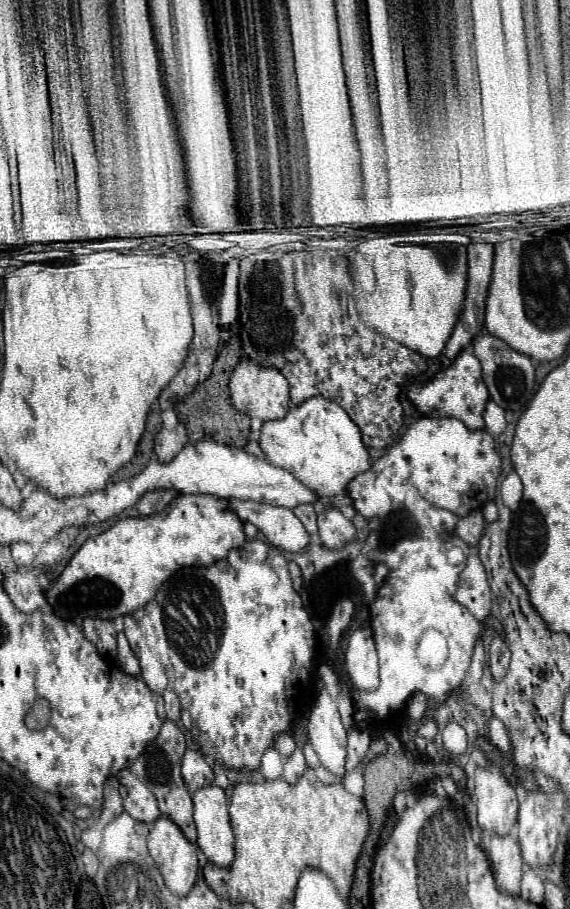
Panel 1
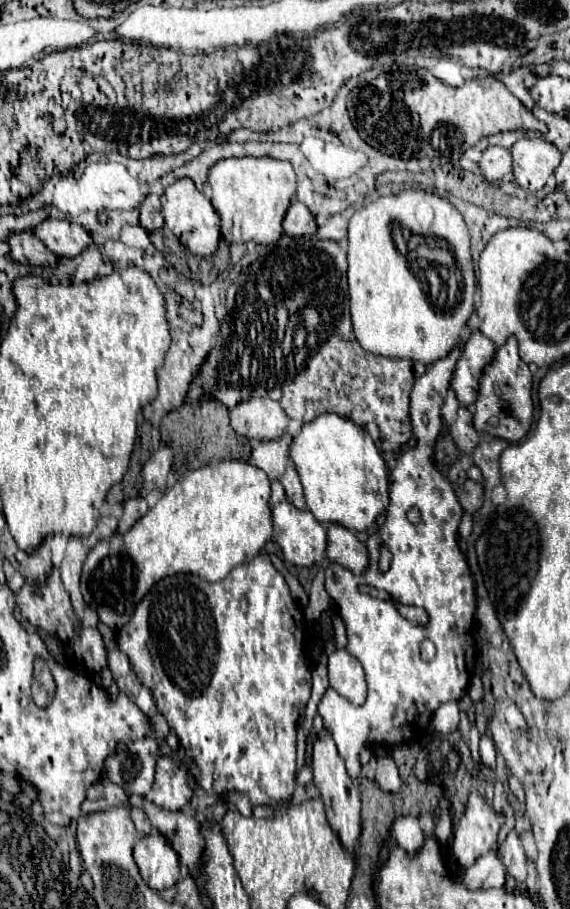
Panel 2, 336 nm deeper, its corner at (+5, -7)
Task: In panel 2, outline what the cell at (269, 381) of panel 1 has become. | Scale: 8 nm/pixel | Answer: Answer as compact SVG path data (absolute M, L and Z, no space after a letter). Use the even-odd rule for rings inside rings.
M252 397L230 409L230 425L238 435L246 439L268 441L278 439L284 433L288 415L276 401Z

